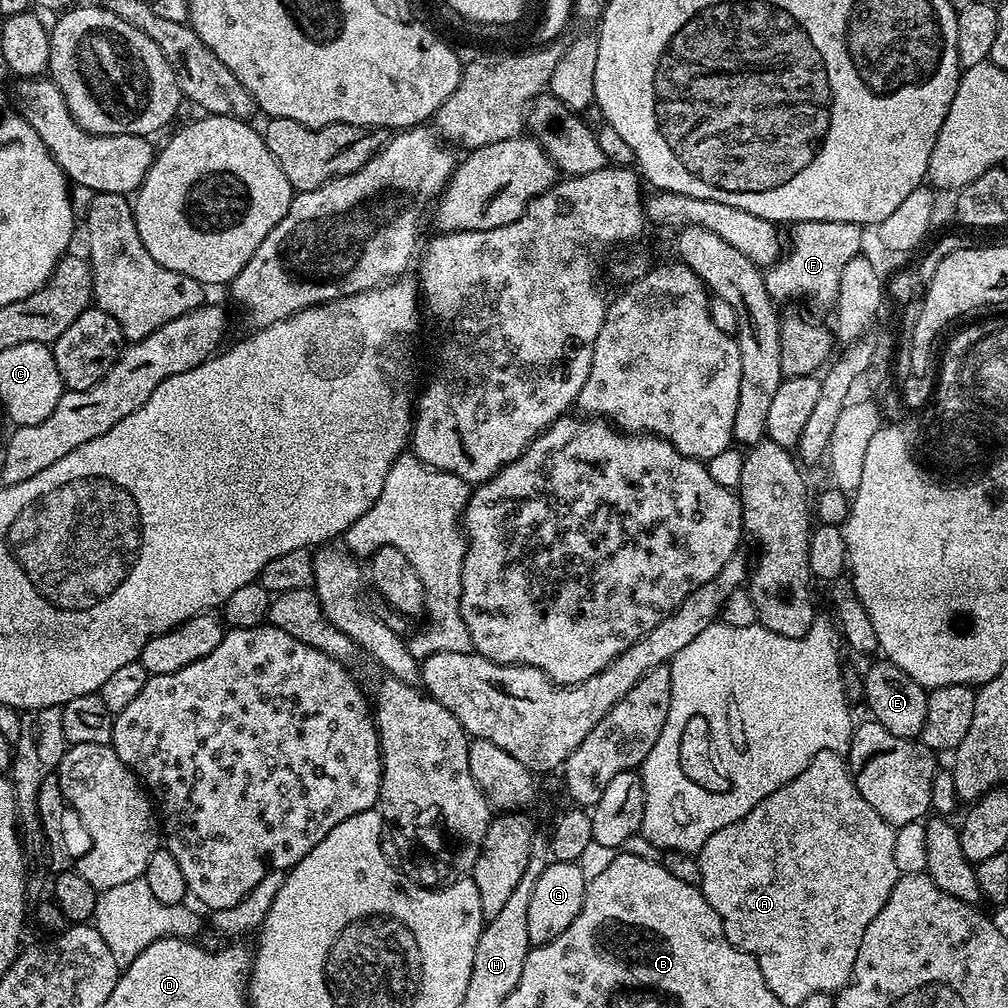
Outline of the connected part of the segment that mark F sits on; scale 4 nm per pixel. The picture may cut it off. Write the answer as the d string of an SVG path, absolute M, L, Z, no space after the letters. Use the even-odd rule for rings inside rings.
M802 220L791 225L792 241L787 241L786 251L780 259L763 273L764 285L776 302L801 296L804 300L835 301L838 282L846 262L857 259L860 252L861 225L829 220Z

